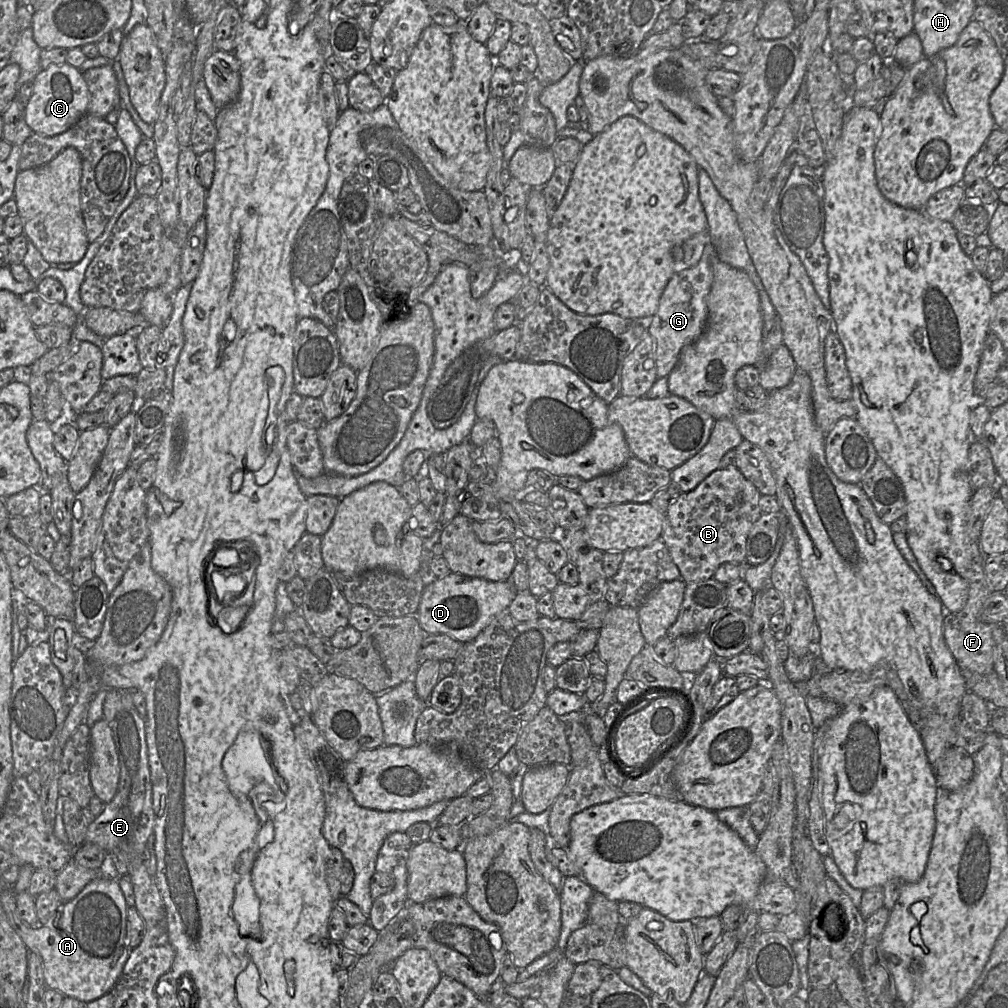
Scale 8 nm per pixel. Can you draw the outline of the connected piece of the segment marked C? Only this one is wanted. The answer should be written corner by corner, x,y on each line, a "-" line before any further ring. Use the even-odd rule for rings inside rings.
64,63
42,69
32,81
33,91
24,107
25,122
41,136
55,136
70,129
88,113
90,94
82,72

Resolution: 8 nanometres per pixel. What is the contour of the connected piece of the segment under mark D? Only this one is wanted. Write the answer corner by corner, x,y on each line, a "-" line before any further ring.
450,573
428,582
421,594
416,617
421,628
430,634
444,634
465,643
473,640
517,595
512,583
492,582
477,577

